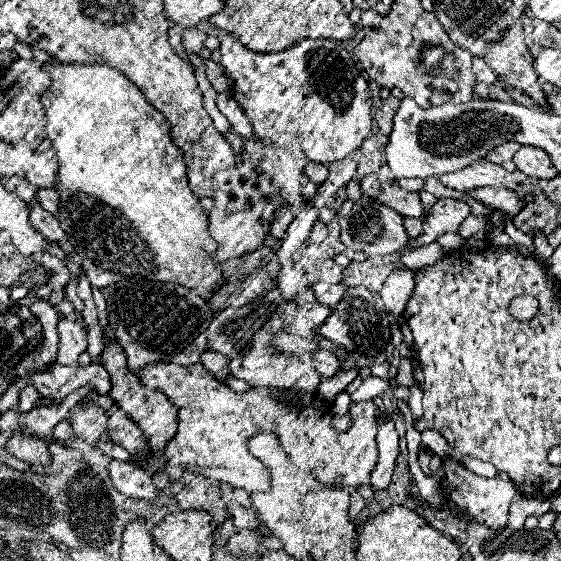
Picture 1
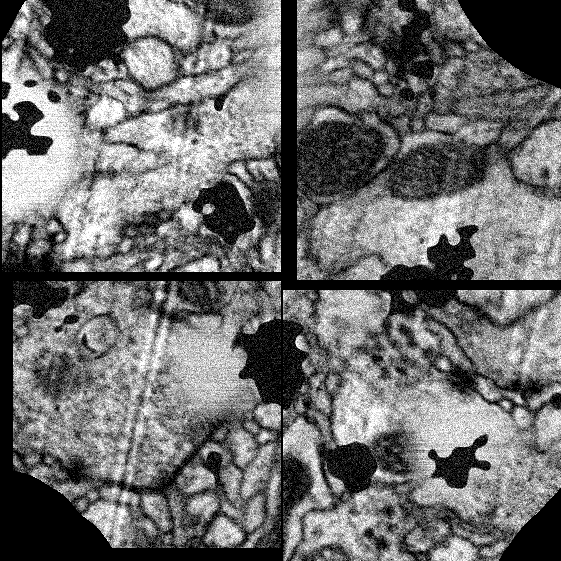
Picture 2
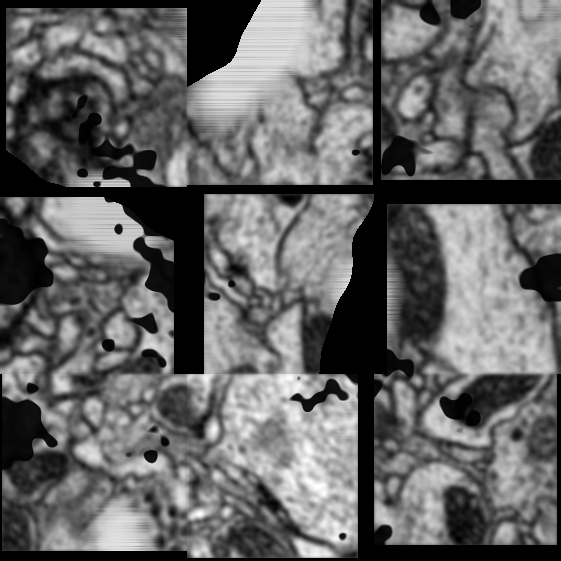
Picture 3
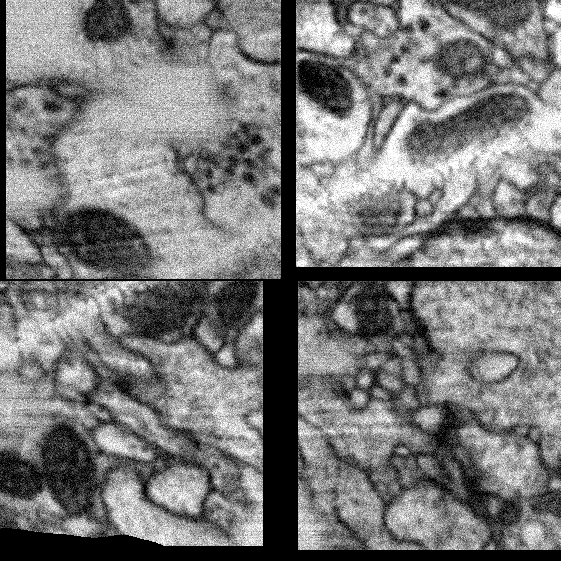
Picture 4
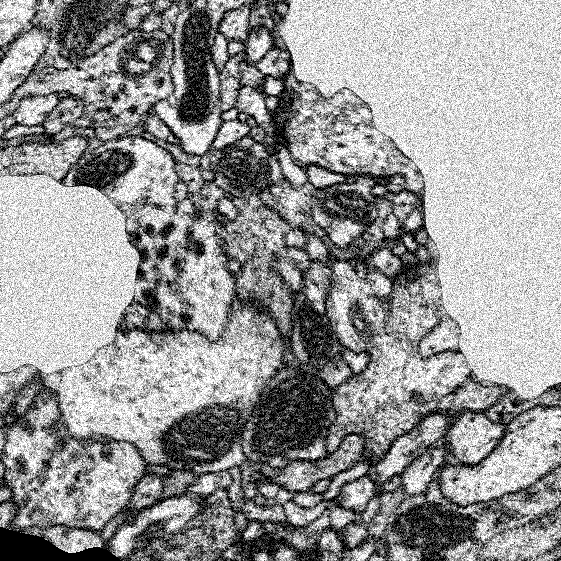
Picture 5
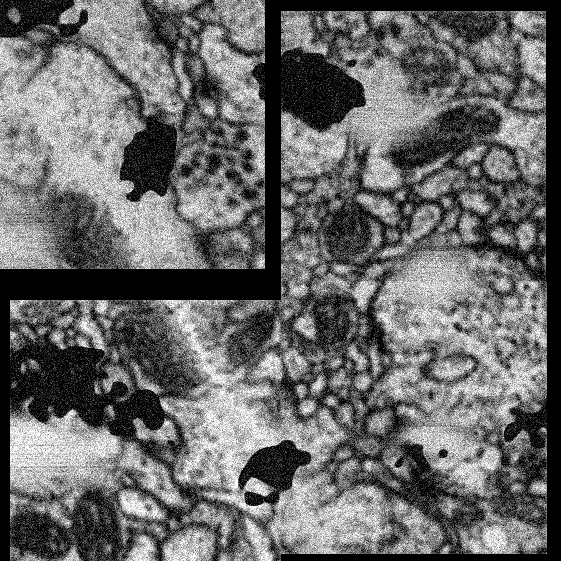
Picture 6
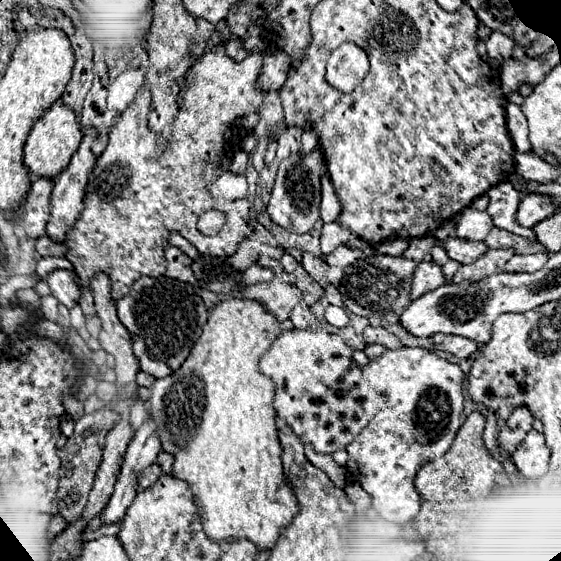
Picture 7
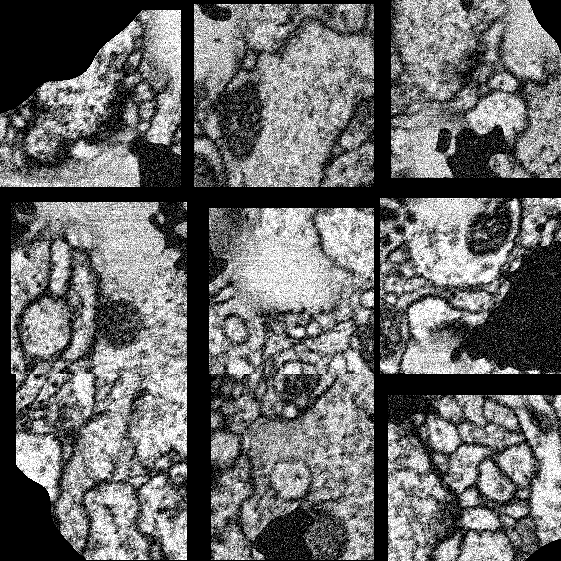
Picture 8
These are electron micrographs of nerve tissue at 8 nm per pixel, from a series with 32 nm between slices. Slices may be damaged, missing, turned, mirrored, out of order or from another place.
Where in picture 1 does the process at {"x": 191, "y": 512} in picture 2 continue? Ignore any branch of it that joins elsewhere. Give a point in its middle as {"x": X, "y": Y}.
{"x": 499, "y": 200}

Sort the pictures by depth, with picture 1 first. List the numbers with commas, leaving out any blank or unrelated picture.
1, 3, 6, 4, 5, 2, 7, 8

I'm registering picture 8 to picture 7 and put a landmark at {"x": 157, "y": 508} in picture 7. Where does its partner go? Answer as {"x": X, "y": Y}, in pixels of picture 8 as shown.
{"x": 256, "y": 13}

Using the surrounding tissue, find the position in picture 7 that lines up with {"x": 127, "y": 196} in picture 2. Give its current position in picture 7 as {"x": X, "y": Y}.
{"x": 203, "y": 124}

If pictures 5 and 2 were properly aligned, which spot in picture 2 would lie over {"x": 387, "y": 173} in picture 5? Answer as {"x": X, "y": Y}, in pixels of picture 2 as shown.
{"x": 142, "y": 312}

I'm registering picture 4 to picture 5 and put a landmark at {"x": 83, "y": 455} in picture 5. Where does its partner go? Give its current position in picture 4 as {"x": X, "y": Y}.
{"x": 42, "y": 159}

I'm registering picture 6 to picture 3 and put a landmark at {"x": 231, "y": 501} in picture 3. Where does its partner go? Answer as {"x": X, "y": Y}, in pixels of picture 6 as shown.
{"x": 349, "y": 362}

